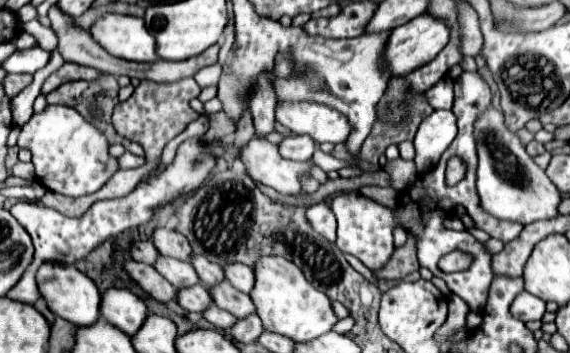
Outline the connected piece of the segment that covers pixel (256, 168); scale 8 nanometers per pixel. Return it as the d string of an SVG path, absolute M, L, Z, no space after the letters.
M252 139L240 153L240 159L246 165L248 175L282 195L300 195L302 193L302 175L310 175L314 163L296 163L282 159L278 155L278 145L266 139Z

